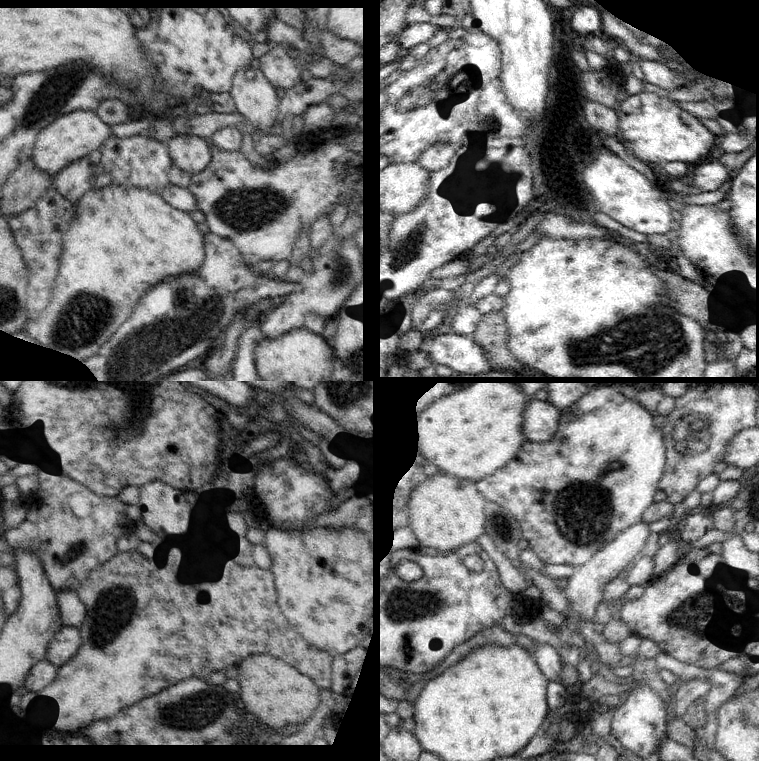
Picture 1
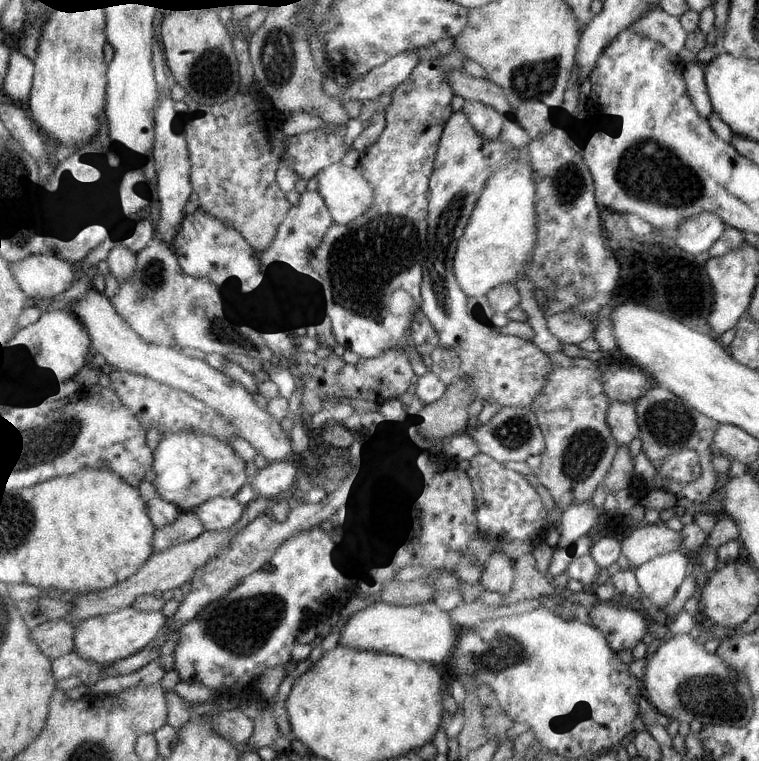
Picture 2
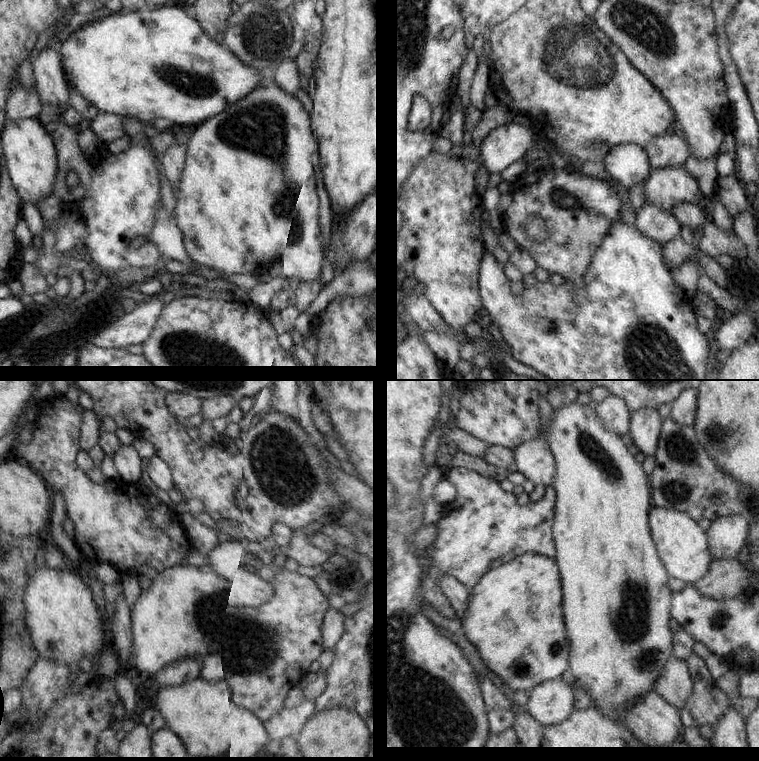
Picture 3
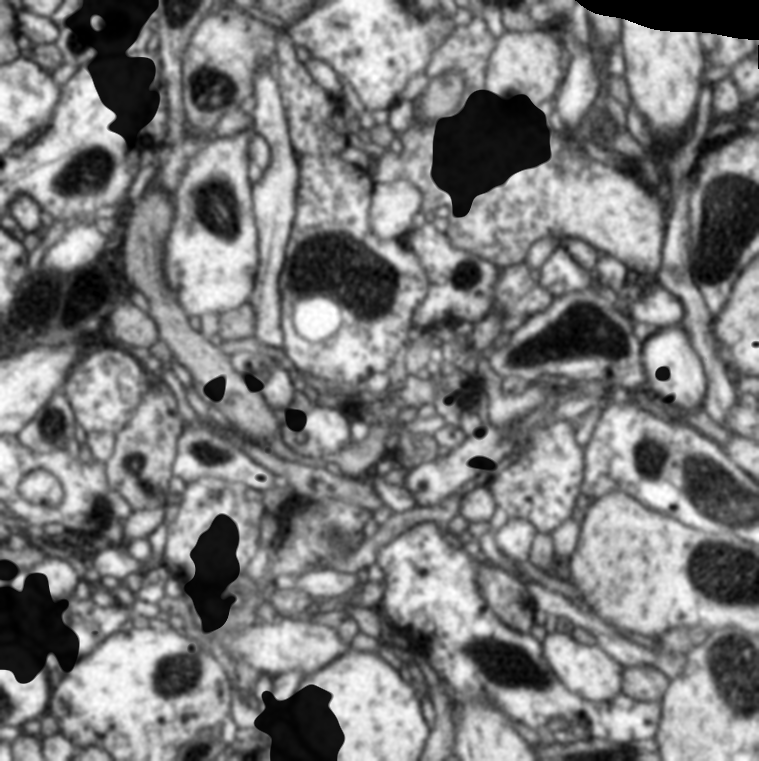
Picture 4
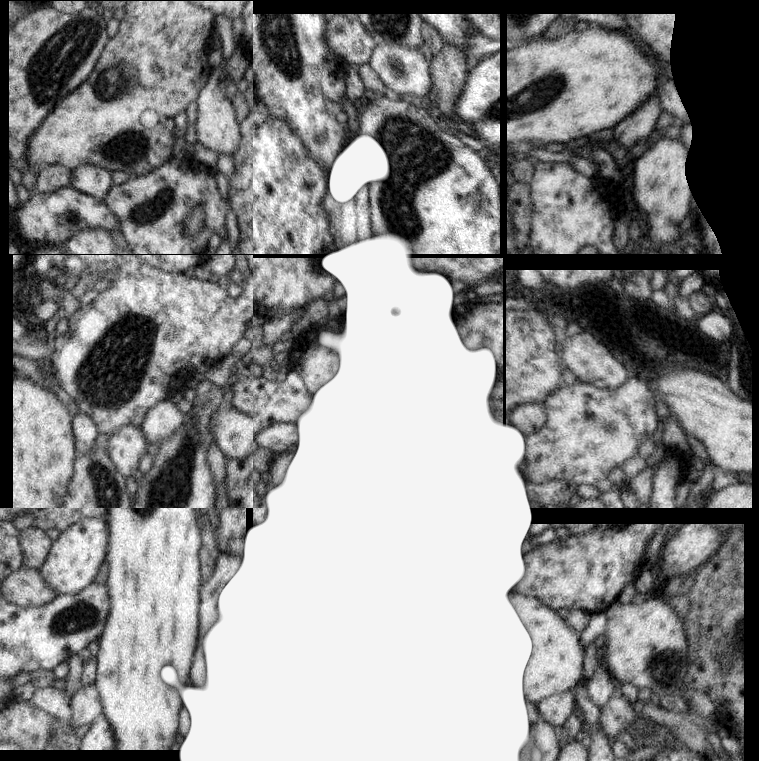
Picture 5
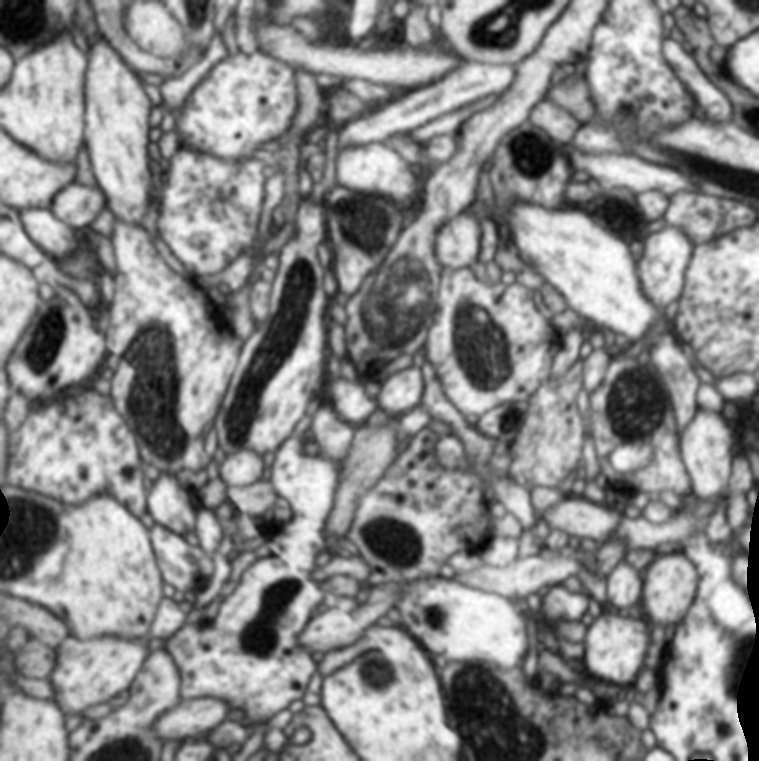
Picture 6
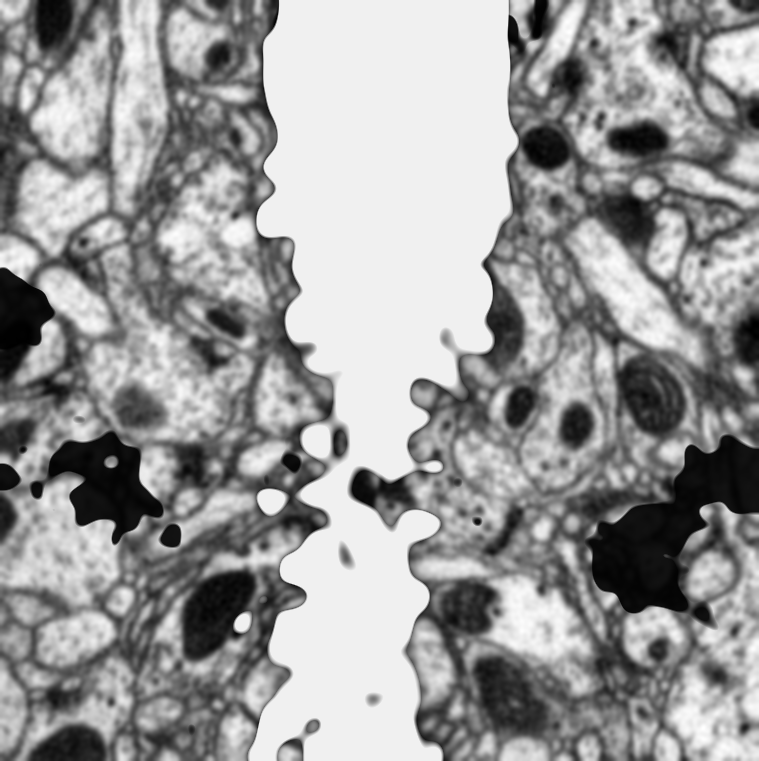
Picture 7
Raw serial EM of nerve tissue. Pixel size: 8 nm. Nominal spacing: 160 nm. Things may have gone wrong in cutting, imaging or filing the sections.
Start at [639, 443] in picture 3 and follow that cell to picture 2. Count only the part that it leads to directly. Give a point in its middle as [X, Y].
[219, 514]

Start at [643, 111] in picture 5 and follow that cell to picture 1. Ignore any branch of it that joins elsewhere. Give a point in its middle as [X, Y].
[707, 178]

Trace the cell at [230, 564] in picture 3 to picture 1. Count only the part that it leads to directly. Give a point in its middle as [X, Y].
[585, 587]

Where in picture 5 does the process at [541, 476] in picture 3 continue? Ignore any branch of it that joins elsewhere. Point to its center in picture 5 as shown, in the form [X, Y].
[239, 434]

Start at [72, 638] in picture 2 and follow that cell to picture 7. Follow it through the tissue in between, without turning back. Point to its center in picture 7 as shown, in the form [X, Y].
[16, 641]

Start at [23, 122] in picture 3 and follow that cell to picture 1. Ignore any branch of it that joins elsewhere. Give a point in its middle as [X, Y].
[653, 128]

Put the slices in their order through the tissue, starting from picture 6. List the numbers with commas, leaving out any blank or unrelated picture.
6, 7, 2, 4, 1, 5, 3

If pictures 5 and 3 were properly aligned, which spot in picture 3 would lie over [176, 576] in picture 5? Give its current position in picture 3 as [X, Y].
[580, 575]

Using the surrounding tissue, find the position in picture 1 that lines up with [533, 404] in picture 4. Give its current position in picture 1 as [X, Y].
[296, 211]

